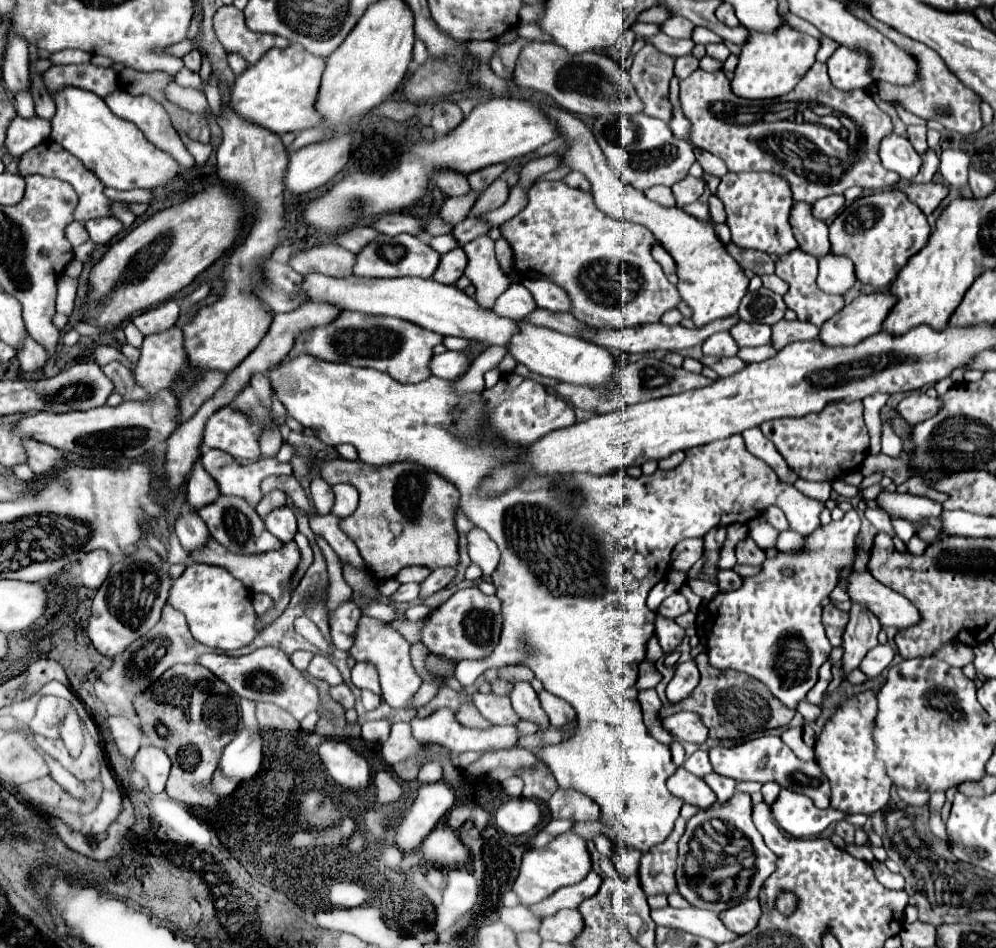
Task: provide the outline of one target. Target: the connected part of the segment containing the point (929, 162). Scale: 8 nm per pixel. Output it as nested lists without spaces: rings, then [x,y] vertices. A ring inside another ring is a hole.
[[[926,149],[926,153],[922,153],[922,167],[920,167],[920,173],[912,179],[912,181],[918,181],[918,183],[926,183],[934,177],[934,173],[938,171],[938,155],[932,151],[932,149]]]

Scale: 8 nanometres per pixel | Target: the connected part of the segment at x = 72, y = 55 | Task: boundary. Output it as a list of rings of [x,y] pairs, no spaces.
[[[64,51],[50,57],[54,65],[70,65],[70,63],[88,63],[90,55],[86,51]]]

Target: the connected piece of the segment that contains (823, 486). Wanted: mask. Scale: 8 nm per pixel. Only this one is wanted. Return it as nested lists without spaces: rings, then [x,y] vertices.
[[[798,479],[796,483],[794,483],[794,487],[798,489],[798,491],[802,491],[804,495],[808,495],[808,497],[814,497],[814,499],[820,499],[820,501],[826,501],[828,497],[830,497],[830,487],[832,485],[832,481],[822,481],[822,483],[812,483],[812,481],[804,481],[804,479]]]

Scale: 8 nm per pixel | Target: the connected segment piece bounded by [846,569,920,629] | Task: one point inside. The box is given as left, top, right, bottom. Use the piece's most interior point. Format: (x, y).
(891, 608)

